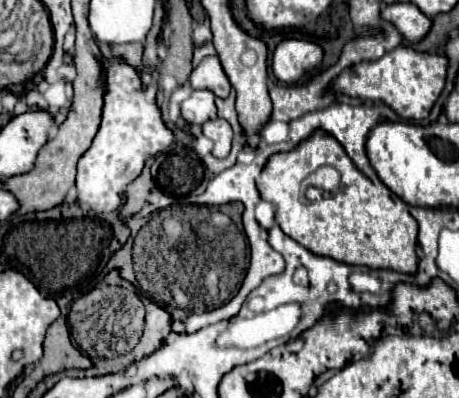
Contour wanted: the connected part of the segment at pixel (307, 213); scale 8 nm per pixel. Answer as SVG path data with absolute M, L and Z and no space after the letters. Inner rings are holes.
M314 134L290 152L270 156L256 188L264 202L276 206L276 222L282 232L318 256L332 258L350 266L366 266L370 270L394 270L402 274L418 272L416 236L418 224L408 212L408 206L380 192L352 162L334 138ZM320 166L334 166L340 172L338 192L308 188L302 200L302 182Z

